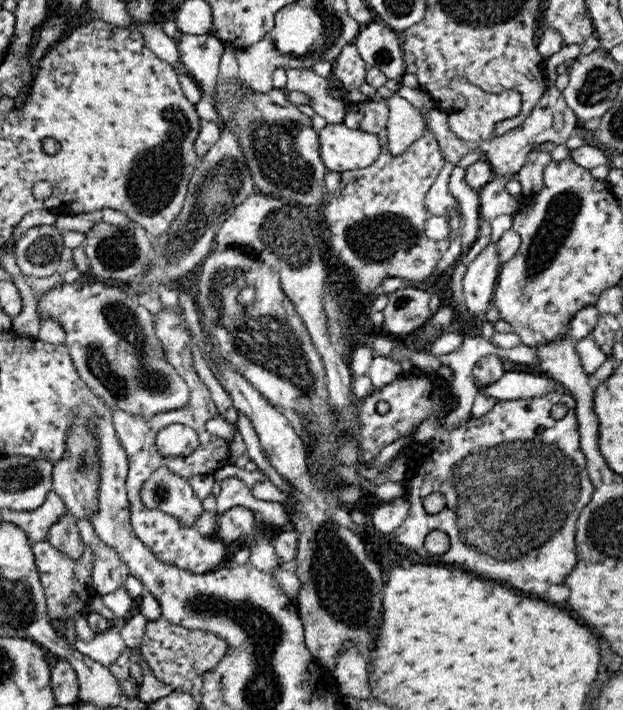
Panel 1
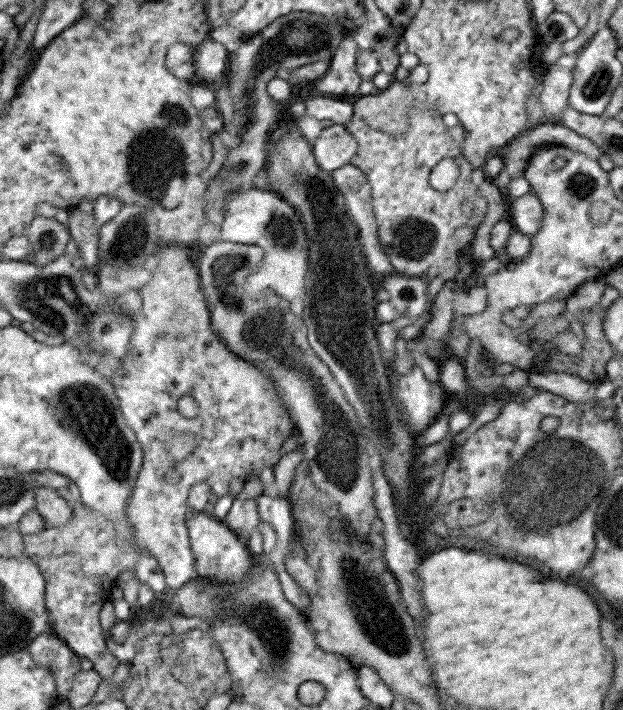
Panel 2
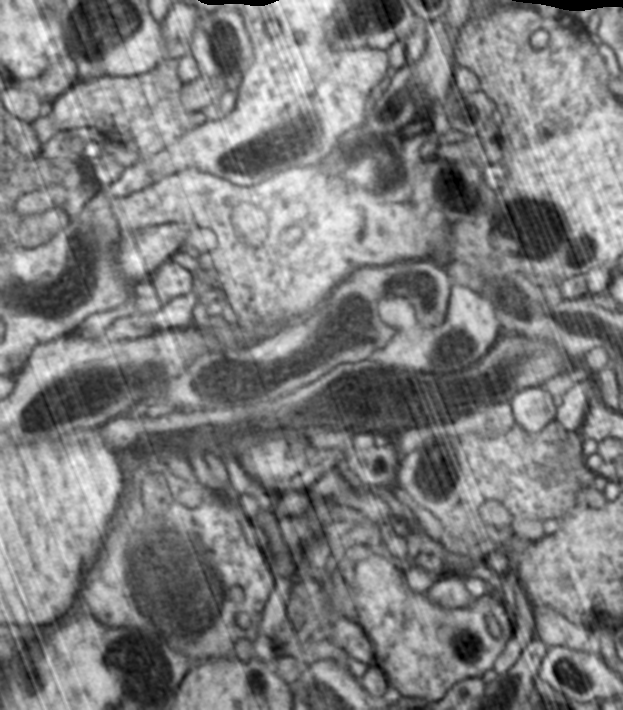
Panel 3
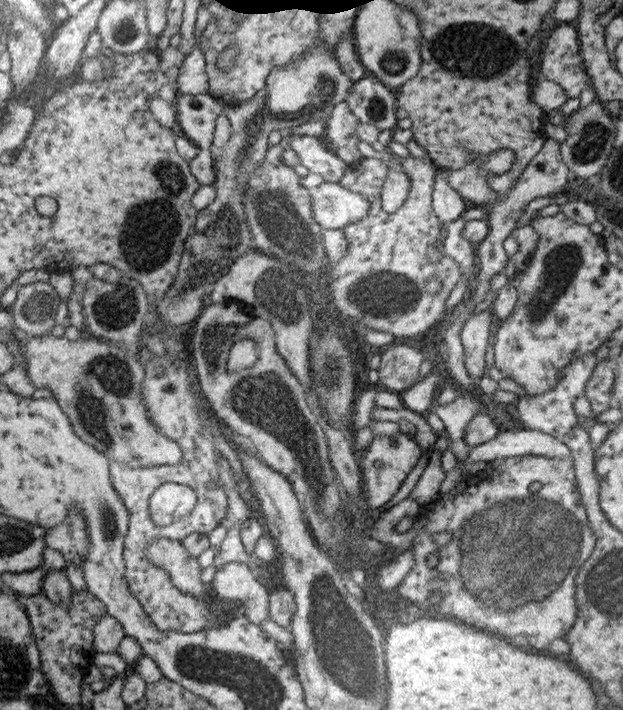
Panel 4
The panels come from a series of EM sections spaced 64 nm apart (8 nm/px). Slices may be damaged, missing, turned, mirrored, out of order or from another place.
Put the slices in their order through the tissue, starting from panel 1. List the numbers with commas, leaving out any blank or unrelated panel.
1, 4, 3, 2

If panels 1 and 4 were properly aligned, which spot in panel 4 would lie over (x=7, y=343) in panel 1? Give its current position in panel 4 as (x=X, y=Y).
(x=2, y=403)

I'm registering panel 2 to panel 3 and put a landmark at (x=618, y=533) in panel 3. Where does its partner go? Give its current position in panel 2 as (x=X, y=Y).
(x=450, y=50)

